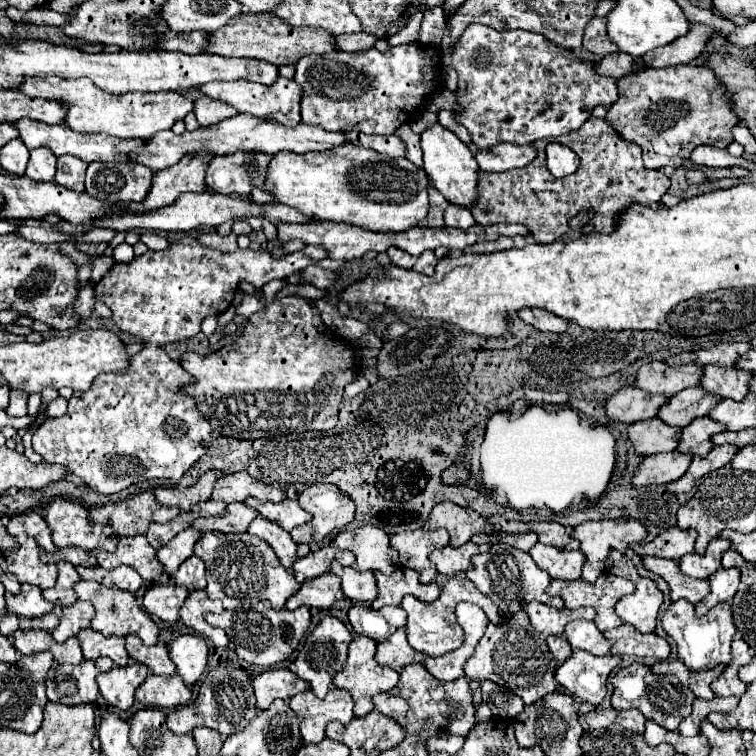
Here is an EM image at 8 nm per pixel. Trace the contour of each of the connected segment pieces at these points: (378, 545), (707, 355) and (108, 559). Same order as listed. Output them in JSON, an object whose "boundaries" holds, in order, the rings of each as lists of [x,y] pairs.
{"boundaries":[[[[371,525],[353,531],[341,531],[333,543],[335,547],[349,549],[355,555],[359,571],[371,569],[389,575],[399,569],[397,551],[391,549],[389,535]]],[[[721,343],[711,349],[701,349],[695,355],[695,363],[699,365],[721,365],[733,367],[735,359],[749,351],[749,343]]],[[[145,535],[121,537],[115,553],[97,551],[95,557],[97,557],[97,563],[105,569],[115,569],[119,565],[131,565],[137,569],[137,573],[145,581],[155,581],[163,571],[155,549],[147,543]]]]}

